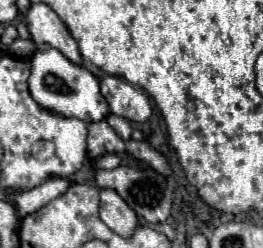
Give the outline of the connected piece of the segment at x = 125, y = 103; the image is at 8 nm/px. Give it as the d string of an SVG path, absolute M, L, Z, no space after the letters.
M104 76L100 80L100 92L110 106L110 112L130 122L146 122L152 114L148 96L122 78Z

